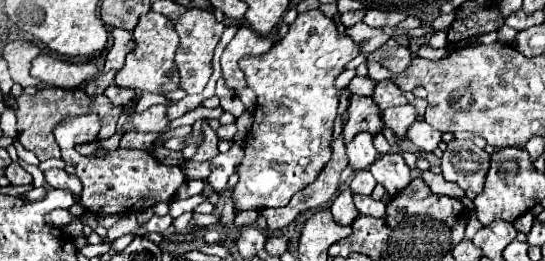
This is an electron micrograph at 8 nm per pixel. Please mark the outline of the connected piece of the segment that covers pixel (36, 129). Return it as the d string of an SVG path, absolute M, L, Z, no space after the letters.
M42 87L34 95L22 93L16 97L16 117L18 117L18 141L22 143L24 149L32 151L40 161L60 157L58 145L54 141L52 129L56 123L60 123L66 117L76 117L76 115L90 115L96 113L102 119L102 129L100 137L108 139L116 133L116 121L120 117L122 107L114 107L108 97L98 95L98 97L88 97L82 89L60 89L60 87Z

